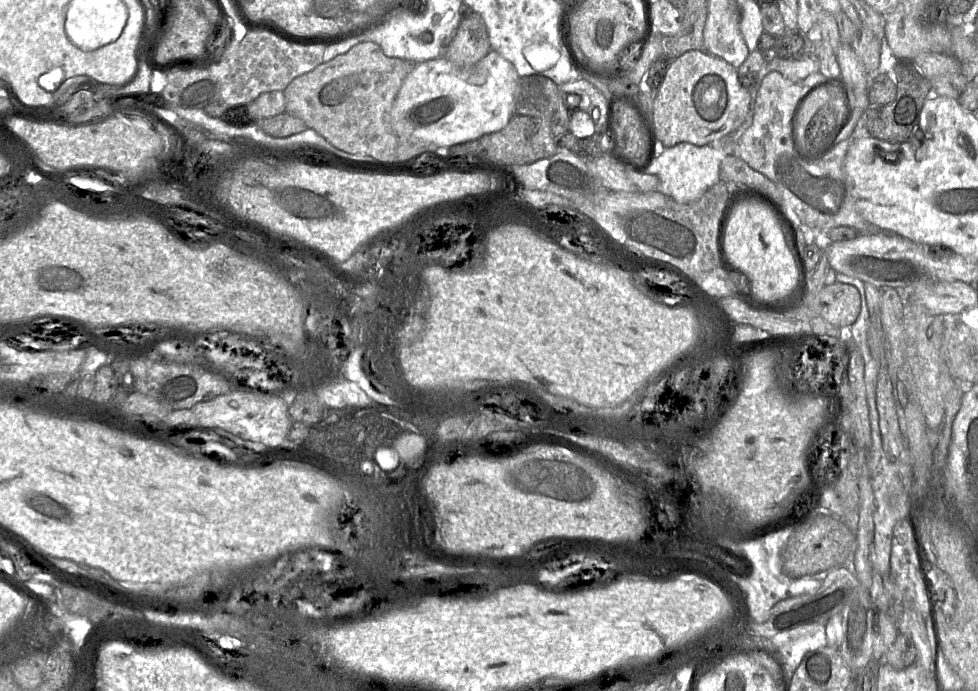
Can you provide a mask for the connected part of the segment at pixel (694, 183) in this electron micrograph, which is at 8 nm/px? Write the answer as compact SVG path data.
M679 143L668 148L659 148L645 174L655 175L659 179L659 192L678 203L689 203L698 199L708 188L720 181L719 167L724 155L710 145L696 146Z

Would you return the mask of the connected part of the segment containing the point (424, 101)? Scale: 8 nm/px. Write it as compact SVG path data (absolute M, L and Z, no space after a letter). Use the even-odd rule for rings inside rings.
M491 50L483 59L462 69L446 58L436 58L418 63L405 77L391 107L391 123L398 132L431 142L438 147L476 140L486 134L504 129L514 116L515 96L519 75L499 53Z

